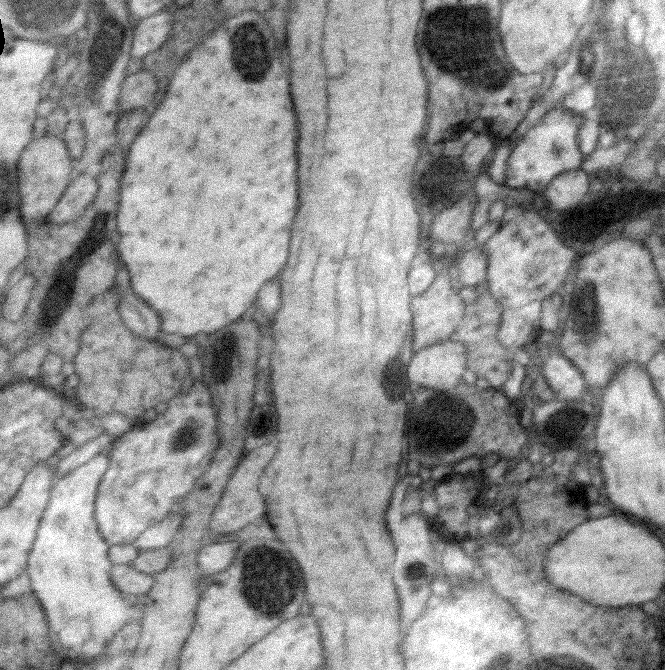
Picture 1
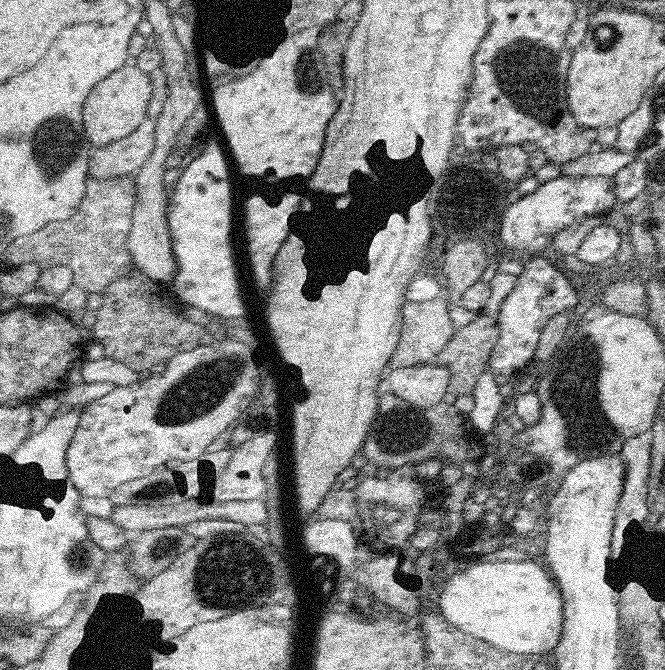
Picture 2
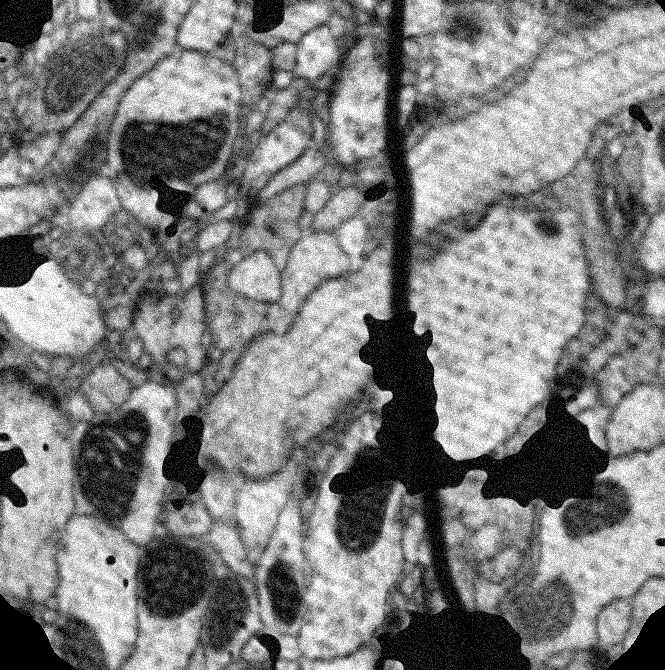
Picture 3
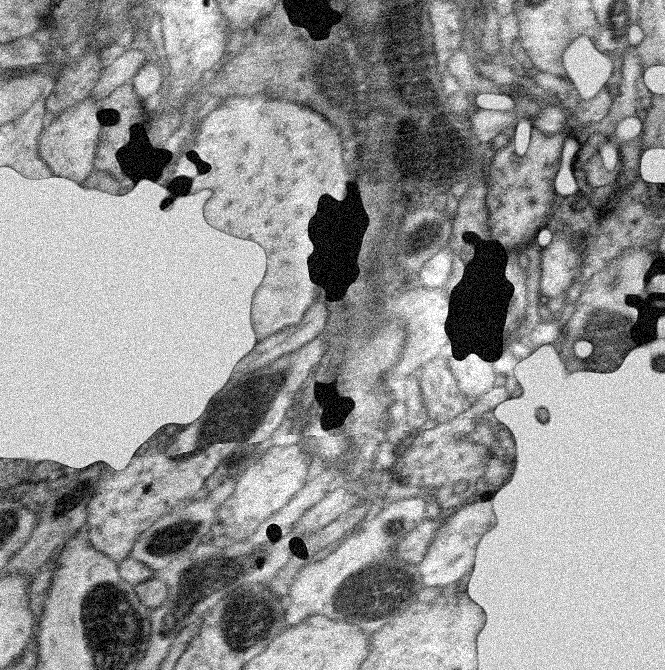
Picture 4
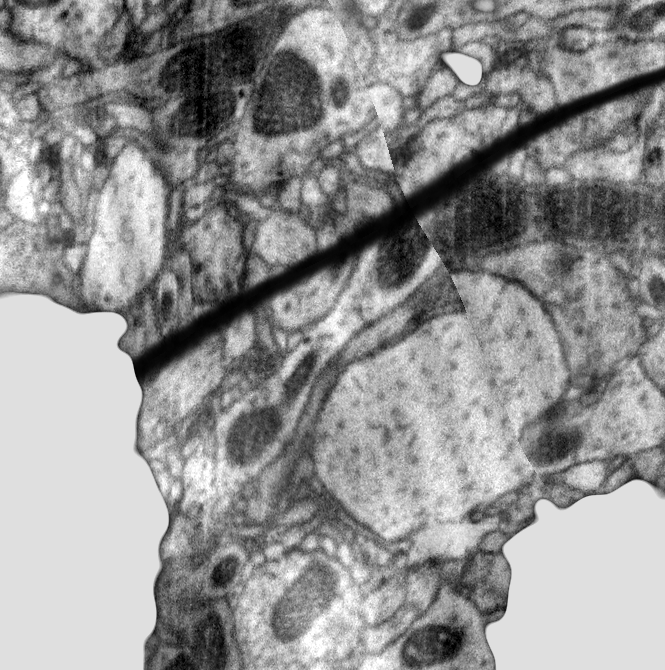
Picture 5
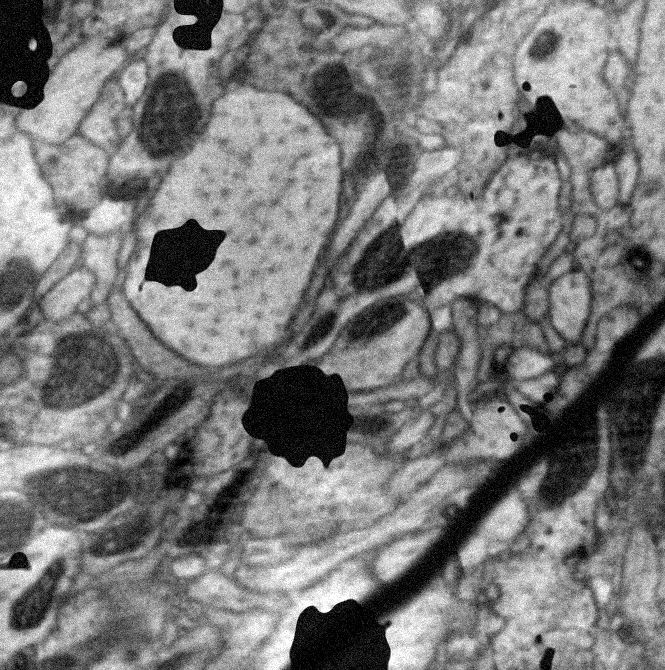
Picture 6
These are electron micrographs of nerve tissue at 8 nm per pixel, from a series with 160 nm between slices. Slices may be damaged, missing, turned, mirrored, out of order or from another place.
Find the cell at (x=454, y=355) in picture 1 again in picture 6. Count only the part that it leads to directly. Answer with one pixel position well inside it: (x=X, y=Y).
(x=495, y=428)

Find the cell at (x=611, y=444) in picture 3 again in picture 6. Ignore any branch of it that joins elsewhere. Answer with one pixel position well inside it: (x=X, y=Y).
(x=54, y=113)

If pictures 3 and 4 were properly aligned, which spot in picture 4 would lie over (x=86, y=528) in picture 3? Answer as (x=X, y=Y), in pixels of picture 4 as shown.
(x=344, y=644)

